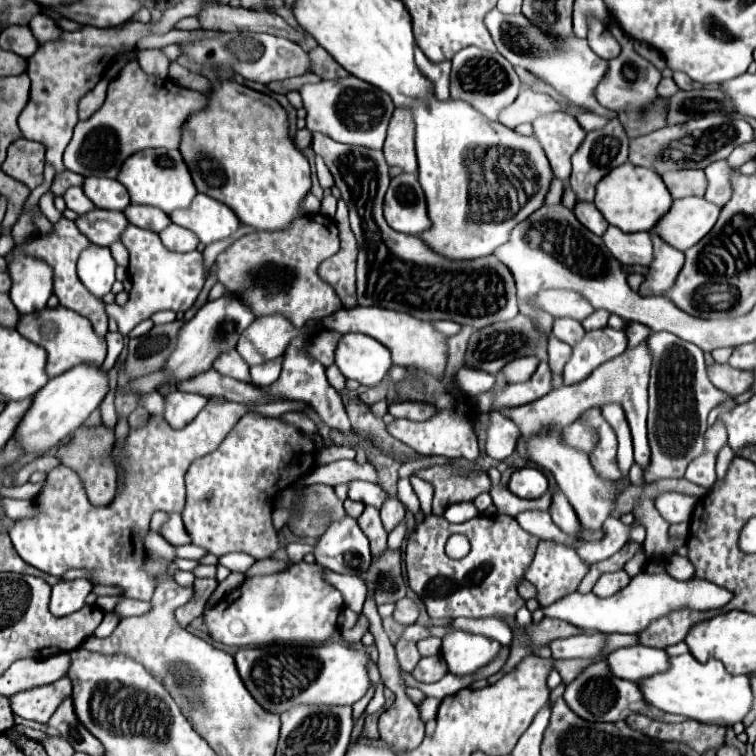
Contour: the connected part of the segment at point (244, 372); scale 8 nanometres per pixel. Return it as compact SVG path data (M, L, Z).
M235 349L219 355L219 359L215 359L215 363L213 363L213 369L219 371L221 375L229 375L233 379L241 379L251 383L249 367L247 367L247 363L243 363L243 357Z

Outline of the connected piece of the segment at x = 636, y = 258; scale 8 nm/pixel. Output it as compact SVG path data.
M609 227L603 233L603 243L623 265L645 265L653 261L653 245L649 233L623 233L617 227Z

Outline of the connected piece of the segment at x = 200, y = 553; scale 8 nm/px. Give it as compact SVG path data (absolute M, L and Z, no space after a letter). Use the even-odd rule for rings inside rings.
M183 545L177 549L177 555L179 557L185 557L185 559L201 559L207 555L207 551L203 547L197 547L197 545Z

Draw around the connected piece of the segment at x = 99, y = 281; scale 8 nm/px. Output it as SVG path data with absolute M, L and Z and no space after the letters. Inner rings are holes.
M91 245L81 251L77 261L77 275L81 283L95 295L103 297L111 291L111 285L115 283L115 259L111 257L109 247Z

